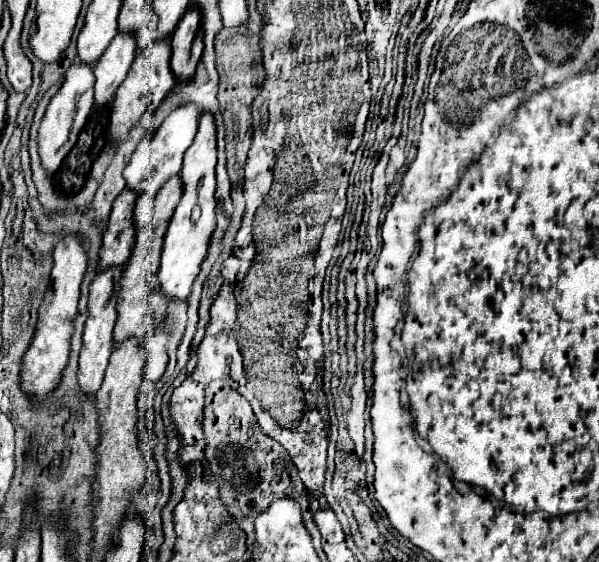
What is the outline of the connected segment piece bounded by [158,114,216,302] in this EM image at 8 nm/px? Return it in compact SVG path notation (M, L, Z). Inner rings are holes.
M204 114L198 122L198 132L192 142L192 146L184 154L184 166L180 170L182 180L182 198L172 214L172 220L168 224L166 236L164 236L164 248L162 248L162 262L158 272L160 290L168 300L182 300L186 302L190 296L192 282L200 270L202 260L208 254L208 240L210 232L214 230L214 210L216 210L216 126L210 114Z

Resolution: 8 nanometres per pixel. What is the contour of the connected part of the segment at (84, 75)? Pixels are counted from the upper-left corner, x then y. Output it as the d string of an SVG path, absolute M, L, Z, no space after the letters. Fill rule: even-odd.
M72 64L70 70L66 72L66 80L64 80L62 88L50 100L46 114L42 118L42 124L38 128L38 154L42 160L42 168L48 174L52 174L60 168L62 160L76 144L78 134L84 128L84 124L92 112L92 106L94 106L94 70L78 68L78 64Z

